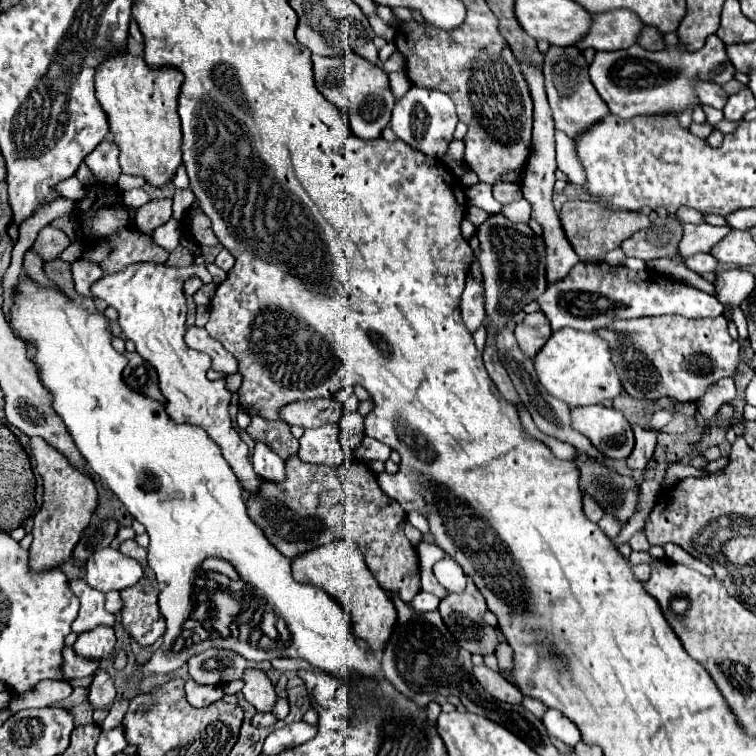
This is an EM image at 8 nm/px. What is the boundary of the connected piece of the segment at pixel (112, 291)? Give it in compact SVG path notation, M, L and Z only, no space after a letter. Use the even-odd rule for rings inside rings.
M130 264L130 268L124 268L116 274L106 274L96 280L96 284L92 284L92 296L104 300L108 306L118 310L118 324L122 332L128 340L136 344L136 352L156 368L160 378L160 390L168 400L168 416L174 422L188 422L204 428L206 434L222 448L226 462L232 466L242 486L250 492L256 492L258 476L250 464L248 446L242 442L228 416L228 404L232 394L226 388L226 380L208 380L206 372L212 362L210 356L188 348L184 342L186 298L182 284L188 278L186 272L188 268L168 264Z

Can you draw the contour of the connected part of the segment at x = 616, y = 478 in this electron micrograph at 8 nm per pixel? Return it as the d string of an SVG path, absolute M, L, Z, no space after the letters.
M576 460L580 468L580 490L592 494L604 512L614 512L622 522L636 510L638 482L632 476L622 476L602 462Z

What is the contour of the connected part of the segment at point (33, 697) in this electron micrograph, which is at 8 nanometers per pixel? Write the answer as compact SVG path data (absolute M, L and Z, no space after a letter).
M42 680L40 684L36 684L34 690L26 692L26 694L14 694L14 698L10 700L8 708L12 714L24 710L24 708L46 708L46 706L54 706L60 700L66 700L72 694L72 686L68 680Z

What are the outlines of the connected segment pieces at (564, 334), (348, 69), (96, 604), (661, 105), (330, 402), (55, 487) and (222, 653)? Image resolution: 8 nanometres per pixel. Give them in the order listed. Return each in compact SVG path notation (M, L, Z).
M564 328L552 332L550 340L542 346L542 350L534 356L534 368L540 384L558 400L564 400L570 408L574 406L590 406L600 404L606 398L616 398L622 394L622 384L618 372L612 364L610 348L604 338L596 332L580 332L572 328Z
M312 54L312 62L314 62L316 88L324 94L326 100L336 104L346 114L352 134L362 140L378 138L382 130L388 126L392 108L396 102L390 92L386 72L356 54L340 56L340 58L324 58L318 54Z
M70 580L70 588L80 600L80 612L78 612L78 618L72 622L72 632L82 634L82 632L88 632L100 624L112 626L116 622L114 614L108 614L104 610L106 598L102 592L94 590L84 580Z
M712 34L706 40L706 46L698 52L676 52L666 48L662 52L650 52L638 44L628 50L614 52L596 52L594 62L590 64L590 80L596 86L602 100L608 104L610 112L620 118L634 118L642 114L662 114L676 112L698 104L692 84L696 80L712 80L724 84L732 80L734 66L730 64L724 42Z
M336 398L302 400L280 408L280 418L290 426L318 428L326 422L340 422L340 402Z
M40 436L30 438L30 448L32 448L32 456L36 458L36 468L44 480L44 504L34 516L34 528L32 528L34 540L28 550L30 554L28 564L32 572L44 572L44 570L60 568L70 558L72 548L80 540L82 530L86 528L86 524L90 522L96 510L98 492L92 478L72 468L70 462Z
M206 650L200 656L188 660L188 674L198 684L218 686L242 678L242 672L252 666L266 672L270 668L270 662L254 664L228 650Z

